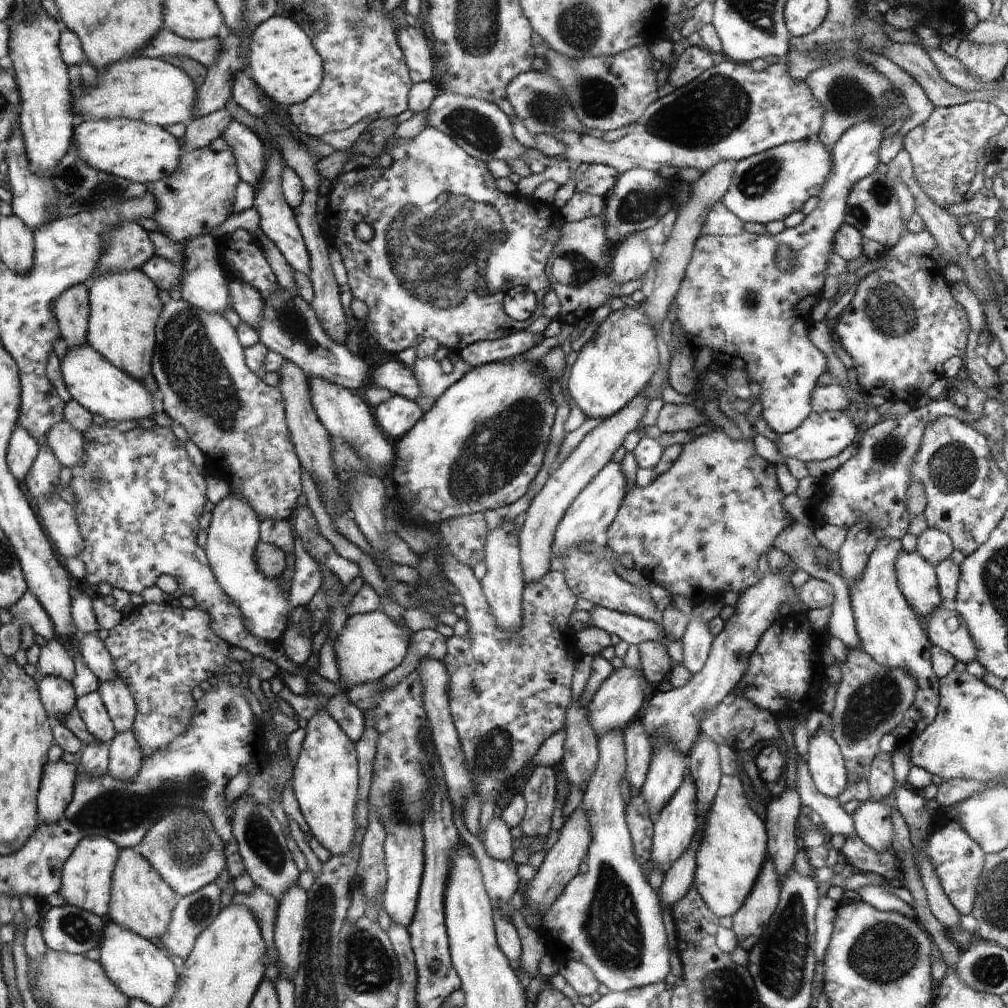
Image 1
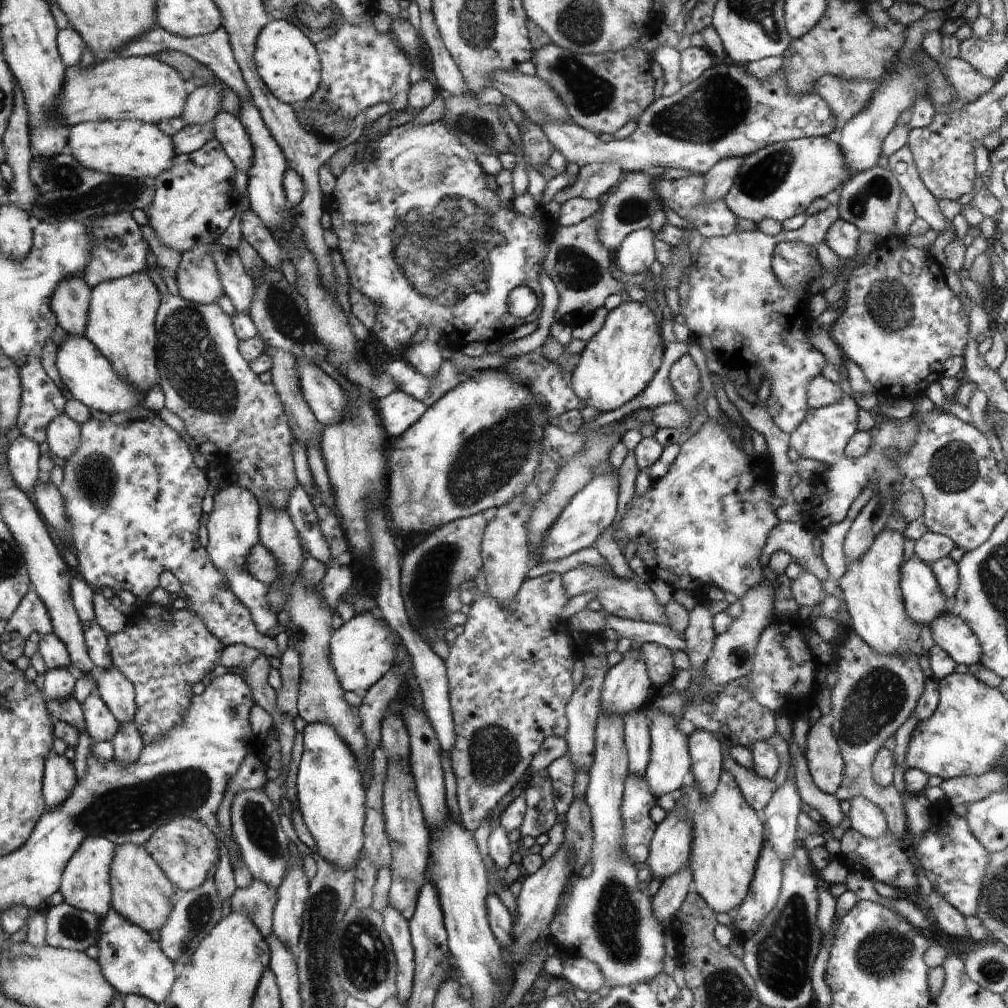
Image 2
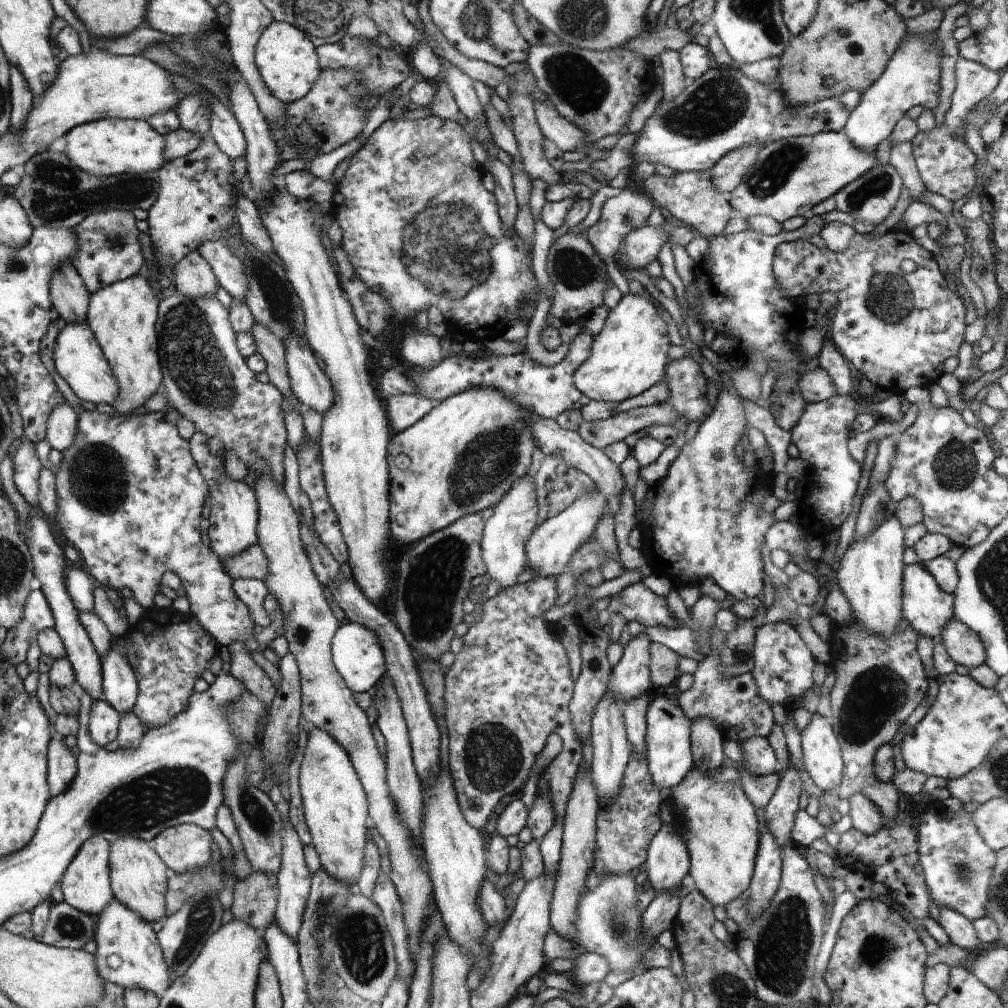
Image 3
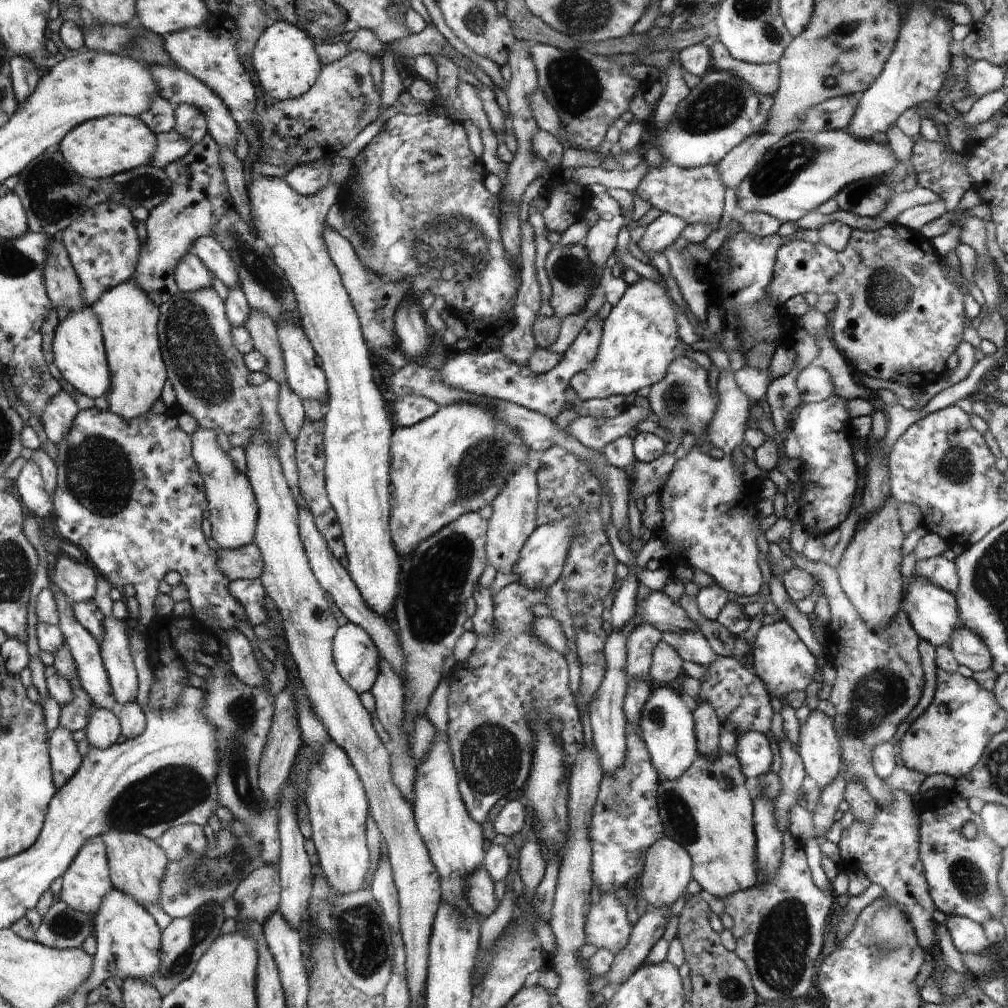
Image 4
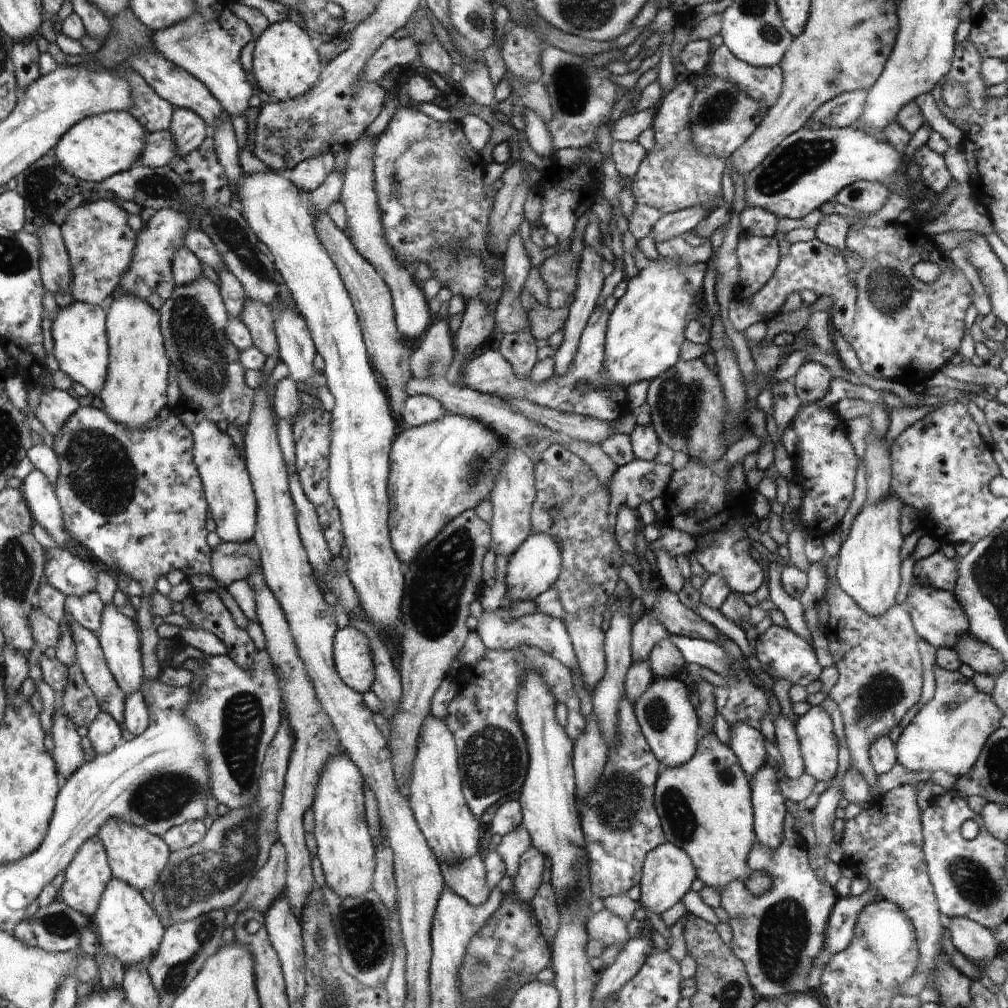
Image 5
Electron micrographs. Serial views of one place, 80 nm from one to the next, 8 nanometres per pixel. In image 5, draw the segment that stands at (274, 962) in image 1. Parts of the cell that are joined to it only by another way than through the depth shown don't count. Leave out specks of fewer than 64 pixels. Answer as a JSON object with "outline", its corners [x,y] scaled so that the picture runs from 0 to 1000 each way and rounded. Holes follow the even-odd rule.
{"outline":[[[278,834],[269,841],[265,856],[253,867],[248,879],[242,884],[241,891],[233,897],[232,903],[256,902],[263,906],[268,898],[281,887],[285,870],[284,842]]]}

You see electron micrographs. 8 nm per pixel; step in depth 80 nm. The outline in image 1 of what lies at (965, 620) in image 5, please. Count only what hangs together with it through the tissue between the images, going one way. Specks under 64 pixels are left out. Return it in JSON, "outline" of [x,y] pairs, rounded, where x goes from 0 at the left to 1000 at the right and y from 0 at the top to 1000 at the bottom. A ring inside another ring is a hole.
{"outline":[[[894,547],[887,565],[893,587],[911,611],[919,612],[936,599],[931,587],[928,563],[908,547]]]}

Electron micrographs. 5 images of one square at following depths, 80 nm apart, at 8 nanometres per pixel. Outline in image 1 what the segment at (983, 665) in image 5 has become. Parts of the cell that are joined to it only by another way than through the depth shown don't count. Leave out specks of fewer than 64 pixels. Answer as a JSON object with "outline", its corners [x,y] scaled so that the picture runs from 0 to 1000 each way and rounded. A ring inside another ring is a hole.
{"outline":[[[934,600],[918,613],[916,622],[926,641],[942,647],[948,656],[956,659],[968,654],[968,639],[950,607]]]}

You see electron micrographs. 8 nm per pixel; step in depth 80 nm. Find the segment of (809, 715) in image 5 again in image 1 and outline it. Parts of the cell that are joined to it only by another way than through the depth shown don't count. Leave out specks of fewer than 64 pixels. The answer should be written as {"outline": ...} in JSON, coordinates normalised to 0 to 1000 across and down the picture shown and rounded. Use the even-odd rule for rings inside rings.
{"outline":[[[813,722],[802,736],[802,757],[809,782],[821,792],[831,792],[839,782],[837,752],[823,724]]]}

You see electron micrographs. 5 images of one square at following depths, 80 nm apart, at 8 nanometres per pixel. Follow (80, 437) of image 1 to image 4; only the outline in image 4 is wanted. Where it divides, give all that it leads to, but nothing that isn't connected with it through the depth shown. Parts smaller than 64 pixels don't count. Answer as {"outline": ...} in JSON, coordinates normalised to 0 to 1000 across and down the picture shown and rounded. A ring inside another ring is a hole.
{"outline":[[[62,387],[54,392],[41,411],[41,420],[47,431],[47,437],[51,437],[57,442],[69,429],[71,419],[78,408],[68,389]]]}

